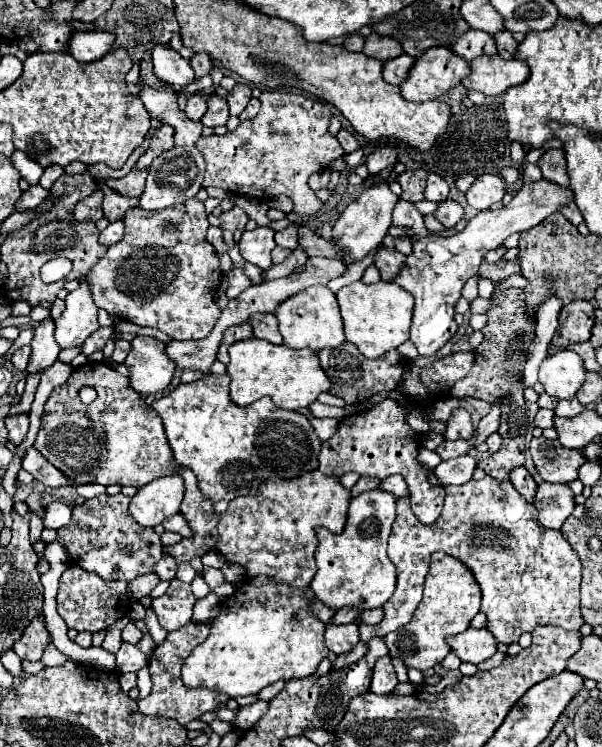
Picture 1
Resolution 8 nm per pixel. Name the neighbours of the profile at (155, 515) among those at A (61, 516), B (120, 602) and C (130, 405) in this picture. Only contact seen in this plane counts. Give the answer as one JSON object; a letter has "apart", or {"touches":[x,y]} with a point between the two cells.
{"A":"apart","B":"apart","C":{"touches":[156,478]}}

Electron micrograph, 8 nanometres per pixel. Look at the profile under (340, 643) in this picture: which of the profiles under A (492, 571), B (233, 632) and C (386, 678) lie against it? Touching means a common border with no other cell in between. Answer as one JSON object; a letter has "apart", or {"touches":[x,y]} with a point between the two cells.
{"A":{"touches":[358,633]},"B":{"touches":[324,638]},"C":"apart"}

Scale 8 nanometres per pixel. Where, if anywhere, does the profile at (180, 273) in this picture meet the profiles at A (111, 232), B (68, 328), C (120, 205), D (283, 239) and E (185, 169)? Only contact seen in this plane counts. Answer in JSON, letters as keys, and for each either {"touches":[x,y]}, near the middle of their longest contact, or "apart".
{"A":{"touches":[123,234]},"B":{"touches":[92,293]},"C":{"touches":[128,209]},"D":"apart","E":{"touches":[156,209]}}

